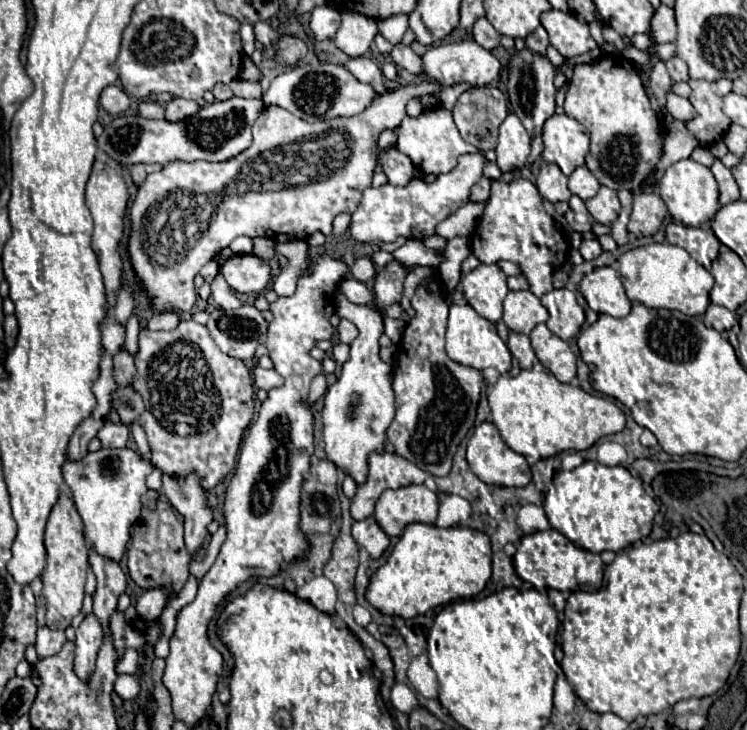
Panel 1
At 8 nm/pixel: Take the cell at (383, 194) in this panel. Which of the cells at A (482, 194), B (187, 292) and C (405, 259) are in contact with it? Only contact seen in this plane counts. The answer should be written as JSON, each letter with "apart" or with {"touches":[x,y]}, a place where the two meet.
{"A":{"touches":[471,187]},"B":{"touches":[360,199]},"C":{"touches":[414,238]}}

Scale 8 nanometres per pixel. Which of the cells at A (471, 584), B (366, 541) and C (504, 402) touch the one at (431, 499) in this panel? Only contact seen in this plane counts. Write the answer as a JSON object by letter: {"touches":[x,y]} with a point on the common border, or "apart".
{"A":{"touches":[415,522]},"B":{"touches":[380,526]},"C":"apart"}

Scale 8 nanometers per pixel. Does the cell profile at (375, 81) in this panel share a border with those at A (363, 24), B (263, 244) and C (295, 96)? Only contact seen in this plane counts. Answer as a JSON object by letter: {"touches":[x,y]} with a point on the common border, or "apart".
{"A":{"touches":[358,56]},"B":"apart","C":{"touches":[360,81]}}

